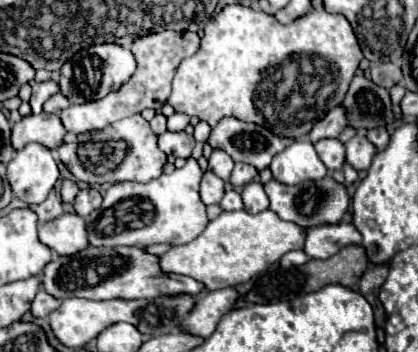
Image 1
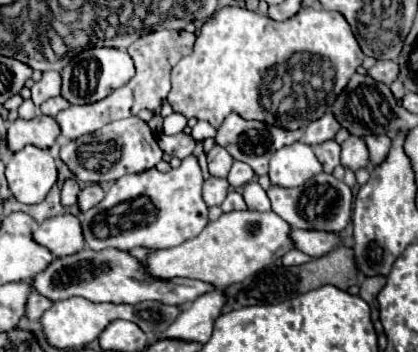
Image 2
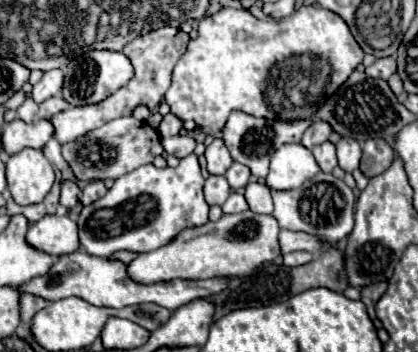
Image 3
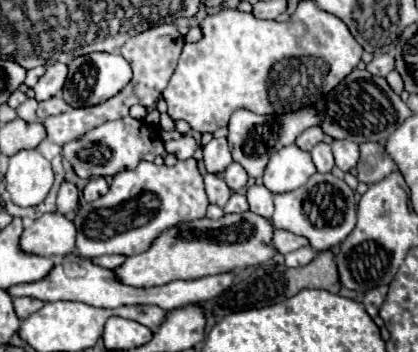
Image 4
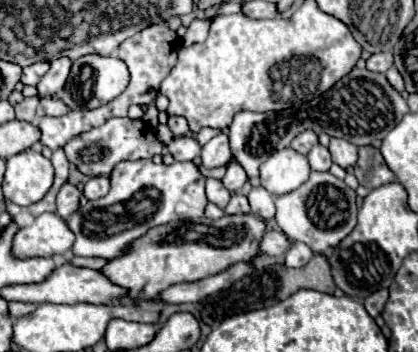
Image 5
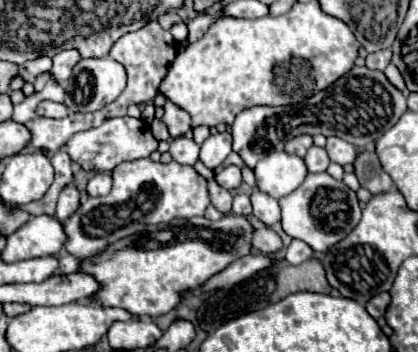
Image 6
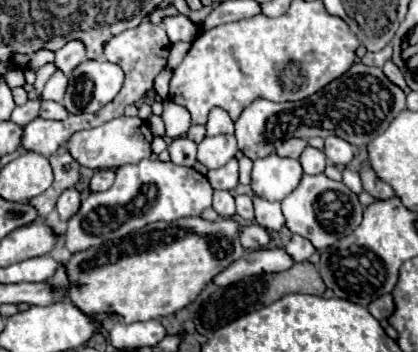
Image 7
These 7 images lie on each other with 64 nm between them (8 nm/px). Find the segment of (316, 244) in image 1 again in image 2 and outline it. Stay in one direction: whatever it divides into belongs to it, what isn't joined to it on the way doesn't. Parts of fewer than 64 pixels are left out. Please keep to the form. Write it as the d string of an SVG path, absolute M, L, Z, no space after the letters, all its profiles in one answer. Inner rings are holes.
M292 230L292 244L296 250L310 254L314 258L328 254L334 246L338 246L340 236L318 230Z

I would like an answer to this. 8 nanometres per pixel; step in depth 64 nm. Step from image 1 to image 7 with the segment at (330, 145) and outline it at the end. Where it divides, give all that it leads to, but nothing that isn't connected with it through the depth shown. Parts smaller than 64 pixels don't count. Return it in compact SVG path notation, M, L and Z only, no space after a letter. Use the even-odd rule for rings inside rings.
M308 146L300 156L300 164L302 164L304 174L320 174L326 168L326 156L322 150Z

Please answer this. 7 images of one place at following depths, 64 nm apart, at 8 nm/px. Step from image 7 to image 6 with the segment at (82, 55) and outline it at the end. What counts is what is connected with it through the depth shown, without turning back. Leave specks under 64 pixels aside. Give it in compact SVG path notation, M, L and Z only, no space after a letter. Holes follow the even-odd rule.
M70 48L70 50L62 50L62 52L58 52L52 60L54 60L54 64L52 64L52 78L56 78L56 80L68 80L68 76L72 74L72 68L78 64L78 60L80 60L82 56L80 56L80 52L76 52L76 48Z

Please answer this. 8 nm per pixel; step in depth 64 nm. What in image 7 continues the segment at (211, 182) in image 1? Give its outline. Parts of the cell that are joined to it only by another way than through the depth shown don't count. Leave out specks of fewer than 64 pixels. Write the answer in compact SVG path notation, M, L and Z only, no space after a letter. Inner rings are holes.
M214 190L214 202L212 208L222 216L222 218L234 218L236 216L236 206L234 206L234 196L224 190Z

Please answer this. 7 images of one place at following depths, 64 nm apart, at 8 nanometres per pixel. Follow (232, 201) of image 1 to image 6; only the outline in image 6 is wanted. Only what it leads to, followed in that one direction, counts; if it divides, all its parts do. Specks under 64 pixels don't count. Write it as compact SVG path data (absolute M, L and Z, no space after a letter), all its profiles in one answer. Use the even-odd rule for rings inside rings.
M236 194L236 196L234 196L232 212L234 212L234 214L240 214L240 216L250 216L250 214L252 214L250 198L248 198L246 194Z

